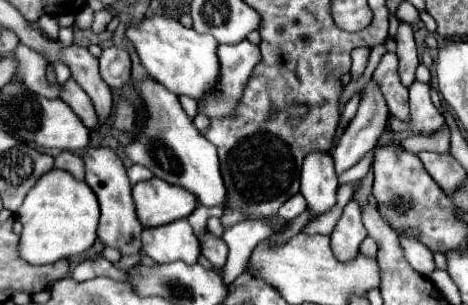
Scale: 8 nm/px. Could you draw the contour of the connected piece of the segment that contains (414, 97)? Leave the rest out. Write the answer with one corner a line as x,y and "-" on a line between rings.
415,81
409,87
409,105
411,105
411,121
403,123
395,117
389,119
389,129
393,133
401,131
419,131
419,133
435,133
443,127
445,119
431,103
431,85

